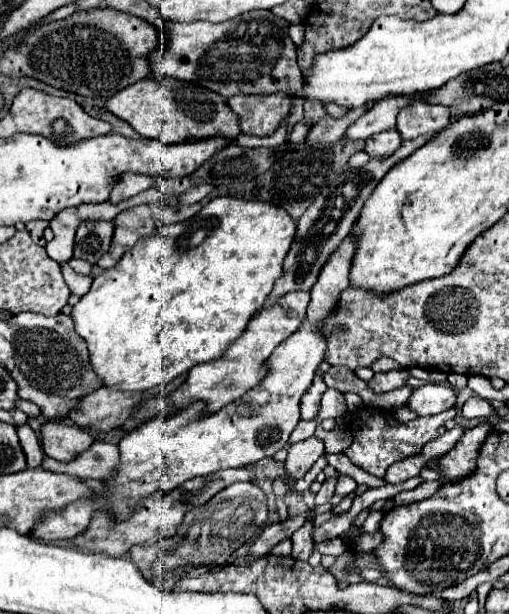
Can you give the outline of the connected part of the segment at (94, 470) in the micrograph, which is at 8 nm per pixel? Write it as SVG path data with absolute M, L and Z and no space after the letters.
M94 441L84 453L68 463L60 463L52 457L44 457L42 469L50 469L54 473L66 473L78 479L108 479L118 469L120 453L118 445L106 441Z

